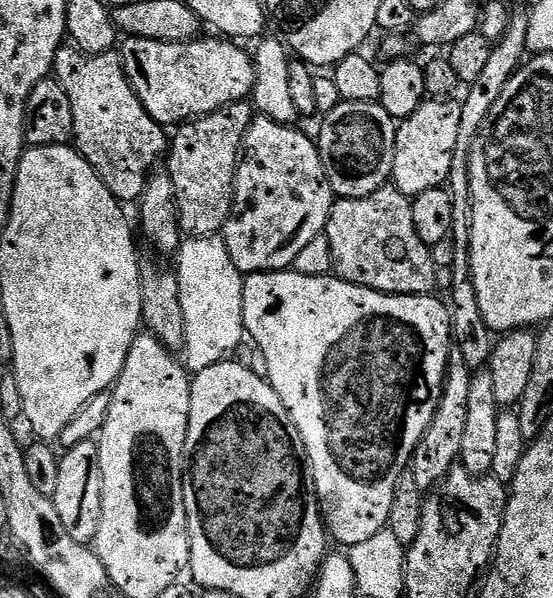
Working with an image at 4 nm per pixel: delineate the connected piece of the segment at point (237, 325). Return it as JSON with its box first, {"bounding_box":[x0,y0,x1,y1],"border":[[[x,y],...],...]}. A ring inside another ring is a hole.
{"bounding_box":[174,234,246,365],"border":[[[219,234],[215,235],[198,235],[195,237],[188,237],[181,242],[179,251],[175,252],[174,259],[176,259],[176,266],[174,272],[178,281],[178,297],[181,298],[182,318],[185,322],[185,343],[183,347],[183,354],[188,354],[187,362],[189,364],[196,363],[195,365],[207,365],[210,363],[221,362],[236,346],[240,343],[240,338],[245,338],[246,332],[244,330],[244,314],[242,313],[242,289],[244,288],[244,275],[236,266],[230,257],[230,253],[226,249],[223,238]]]}

